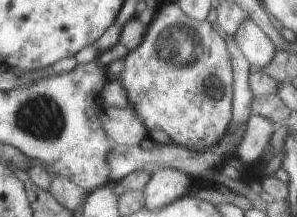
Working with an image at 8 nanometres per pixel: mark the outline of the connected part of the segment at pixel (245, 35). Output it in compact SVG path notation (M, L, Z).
M249 17L237 27L234 33L235 43L247 59L250 67L261 69L265 67L275 53L276 47L267 34Z

